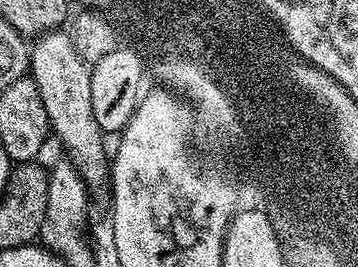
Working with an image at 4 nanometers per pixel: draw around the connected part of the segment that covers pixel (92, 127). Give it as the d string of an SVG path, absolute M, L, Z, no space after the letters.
M55 30L37 37L30 48L29 75L40 90L44 110L50 119L53 135L58 138L74 169L84 178L87 189L102 188L111 183L112 160L104 150L102 127L92 114L91 65L80 58L69 31Z

